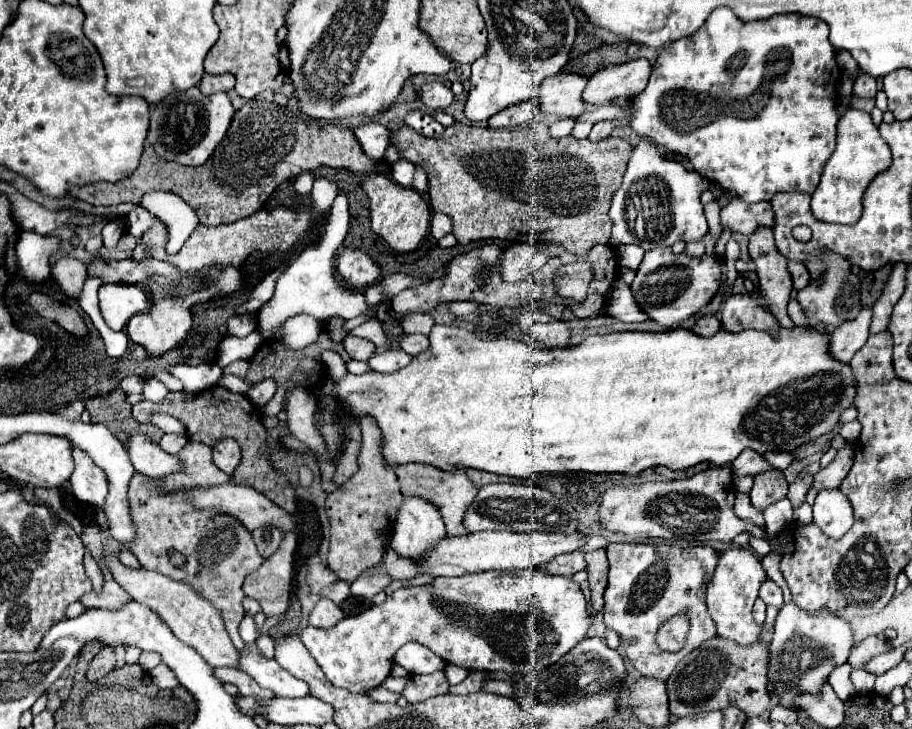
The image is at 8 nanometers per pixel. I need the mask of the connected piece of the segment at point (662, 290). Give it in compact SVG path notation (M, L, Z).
M655 248L645 252L643 262L637 268L631 292L635 302L643 312L661 326L675 328L695 312L699 312L719 290L721 270L719 262L713 256L691 258L687 254L673 254L671 248Z

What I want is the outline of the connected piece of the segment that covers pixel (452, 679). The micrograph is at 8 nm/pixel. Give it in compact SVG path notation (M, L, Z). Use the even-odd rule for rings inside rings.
M447 664L445 672L447 672L447 678L449 678L449 684L459 684L459 682L463 682L463 680L467 678L467 674L469 674L469 670L465 670L465 668L461 668L461 666L453 666L453 664Z

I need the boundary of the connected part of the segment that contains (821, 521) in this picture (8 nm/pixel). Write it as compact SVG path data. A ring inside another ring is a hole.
M823 490L813 504L813 524L833 540L839 540L853 526L853 510L839 490Z

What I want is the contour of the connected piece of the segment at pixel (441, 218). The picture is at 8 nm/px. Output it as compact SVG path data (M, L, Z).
M433 214L431 218L431 234L433 238L441 238L451 232L451 220L445 214Z

